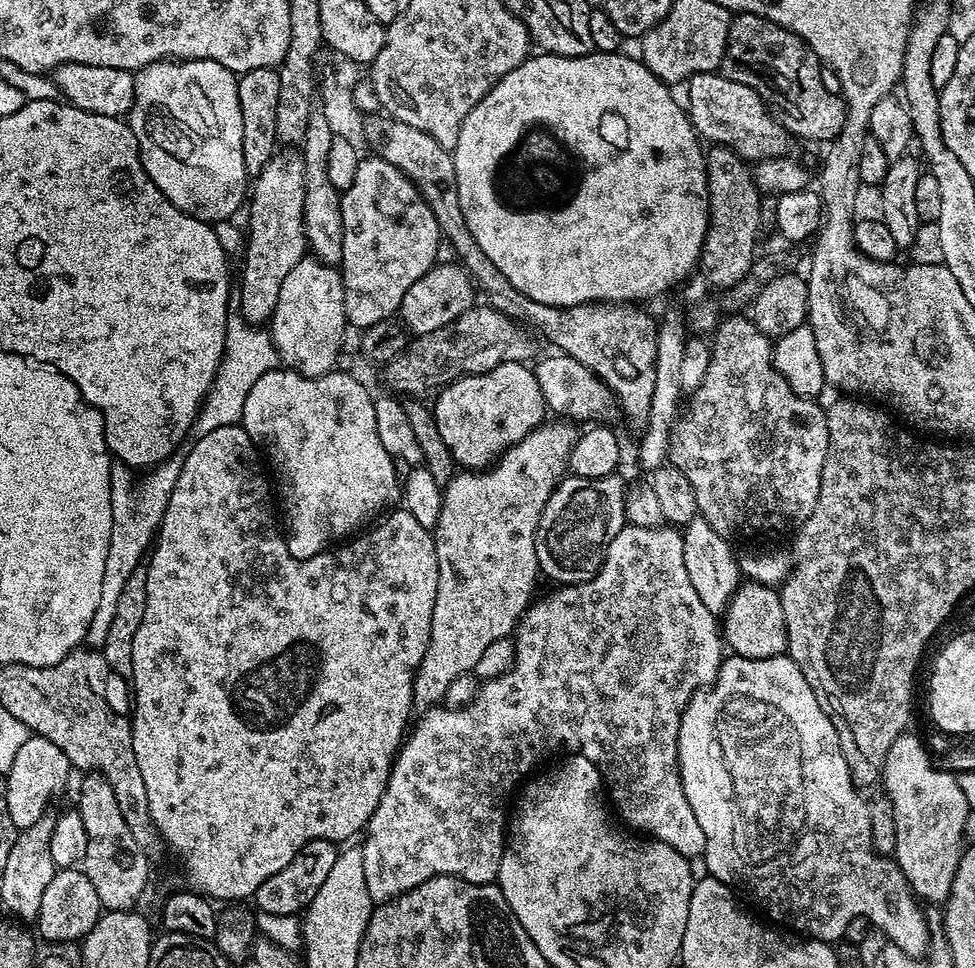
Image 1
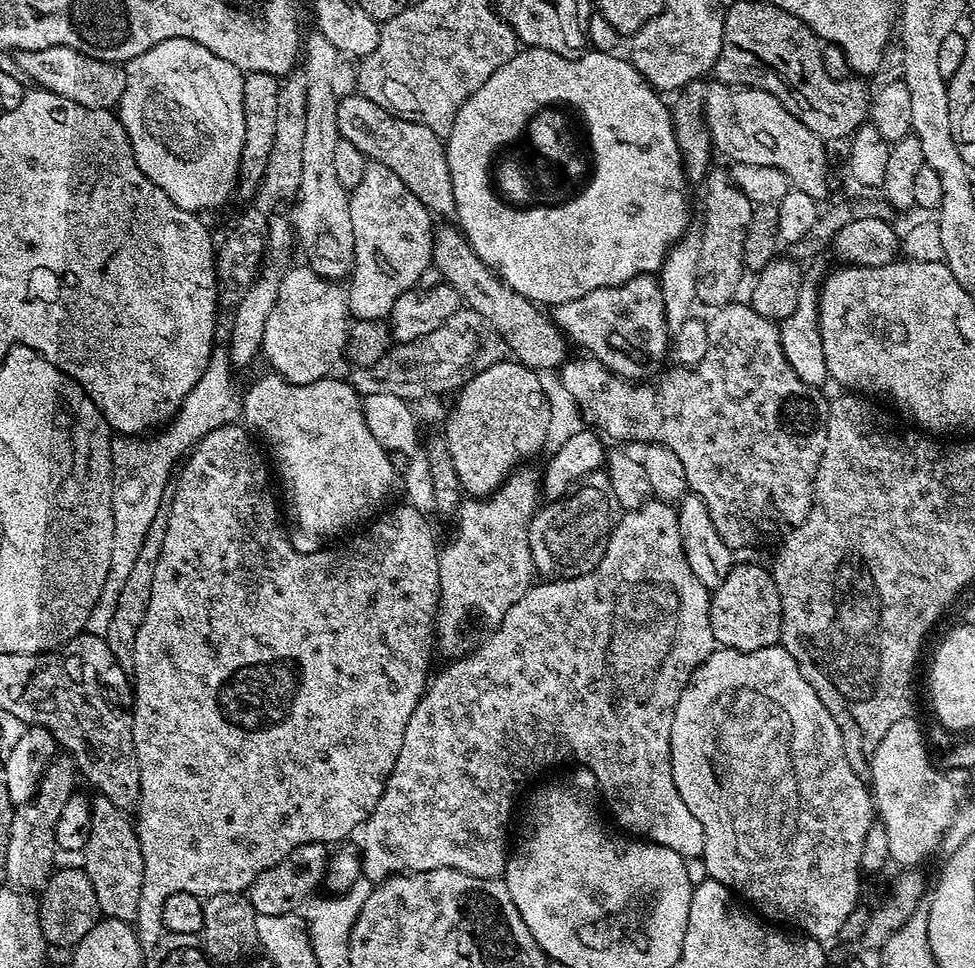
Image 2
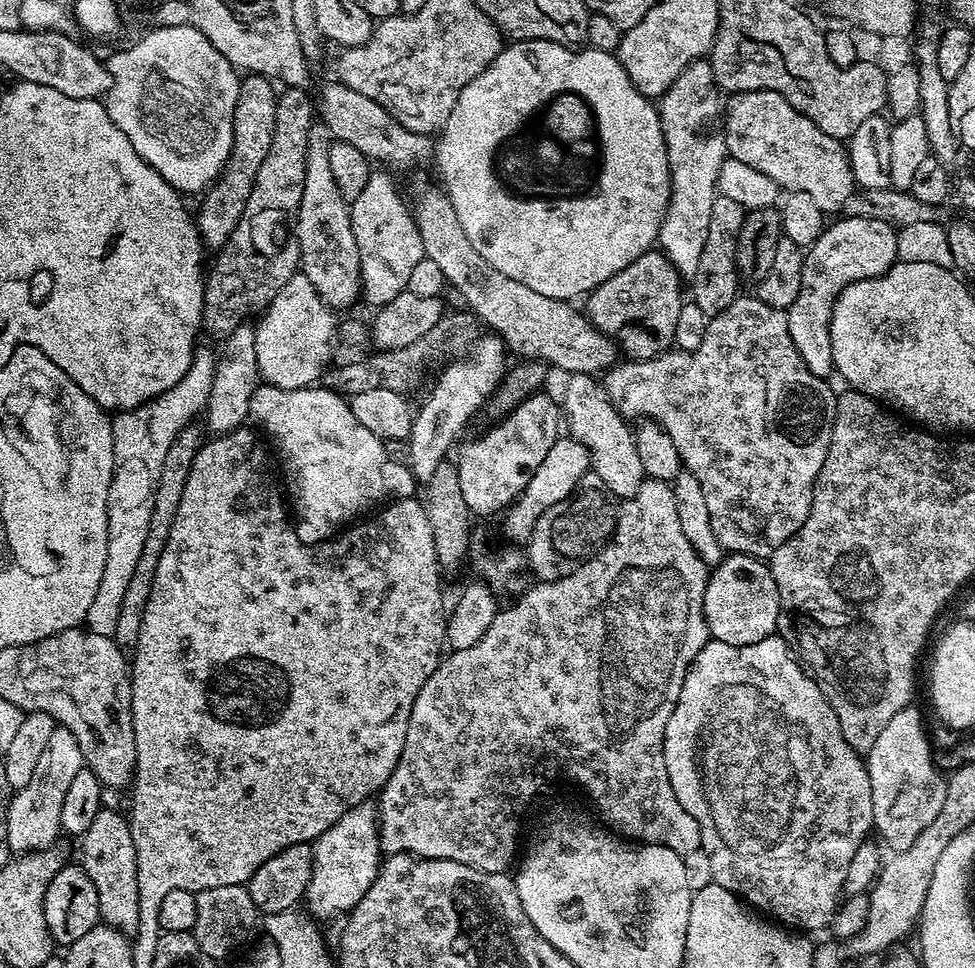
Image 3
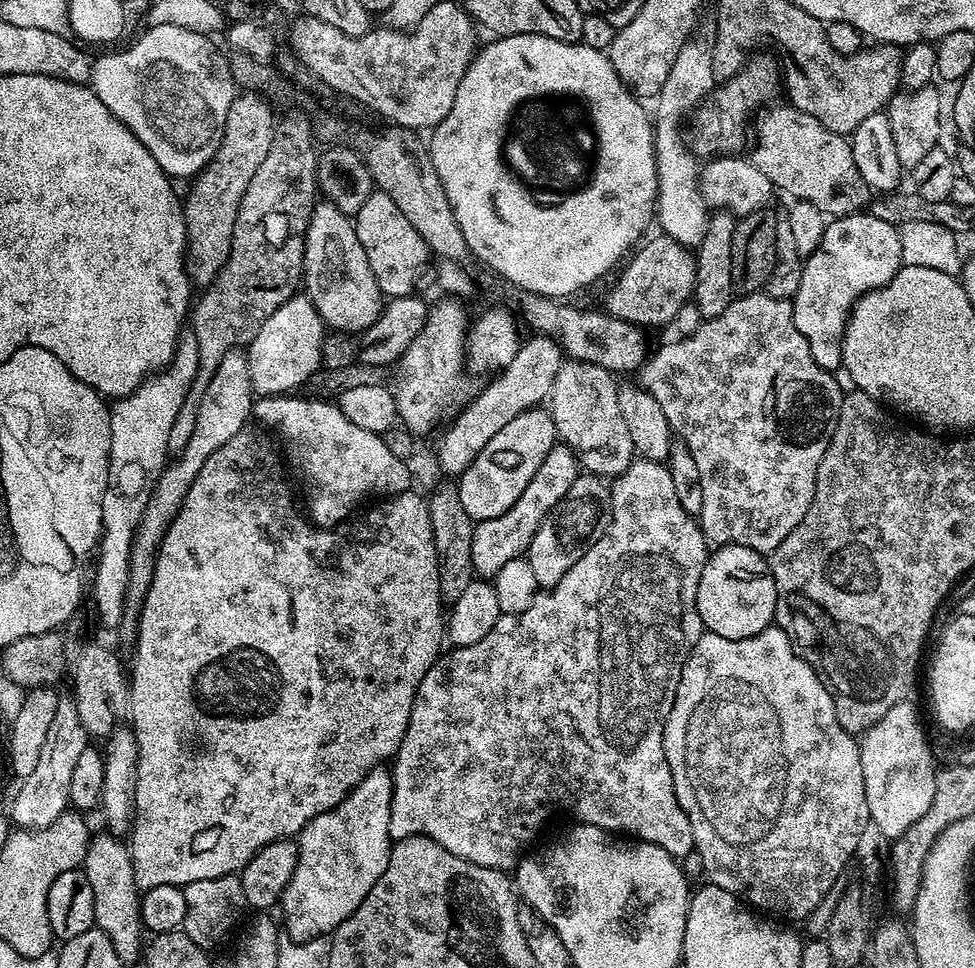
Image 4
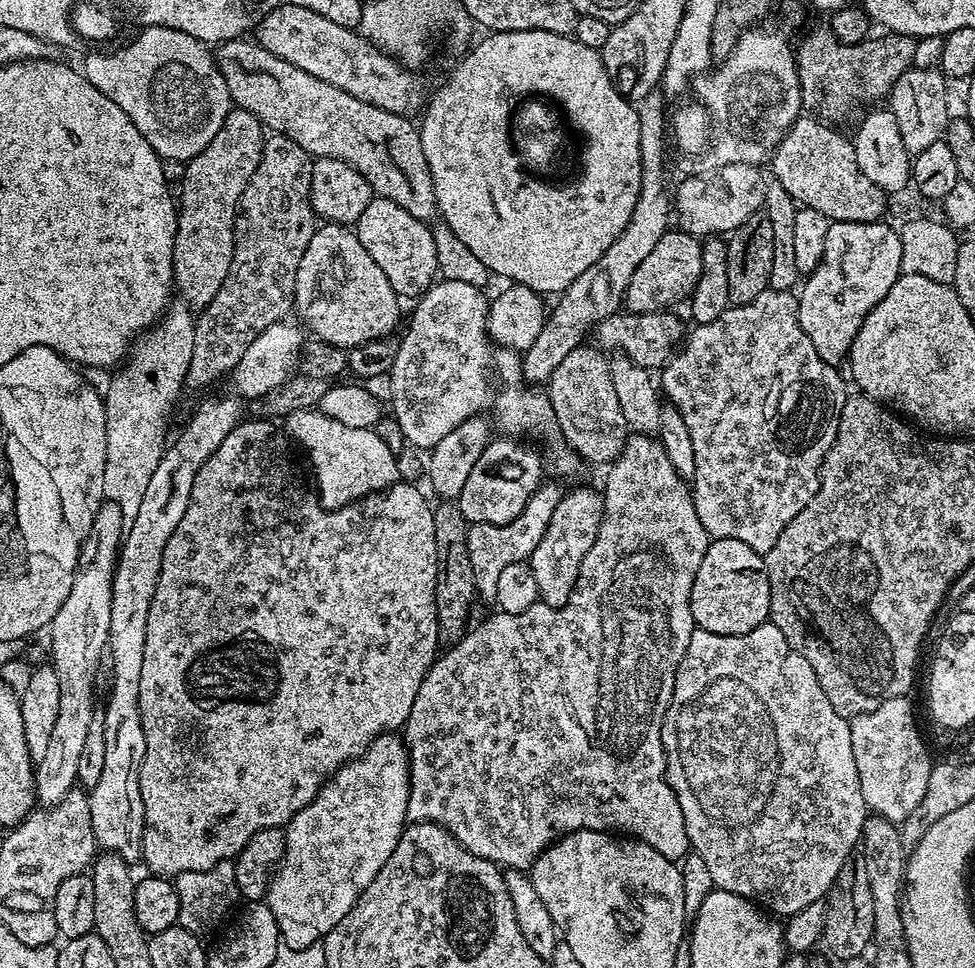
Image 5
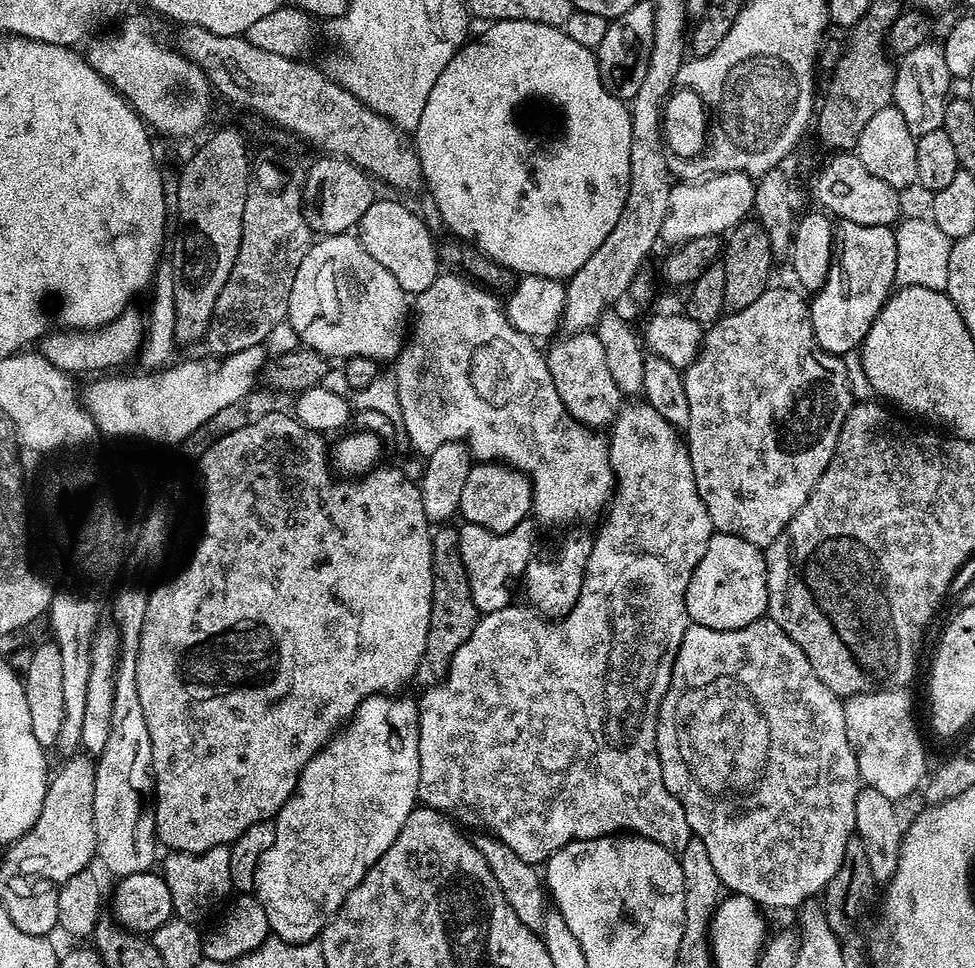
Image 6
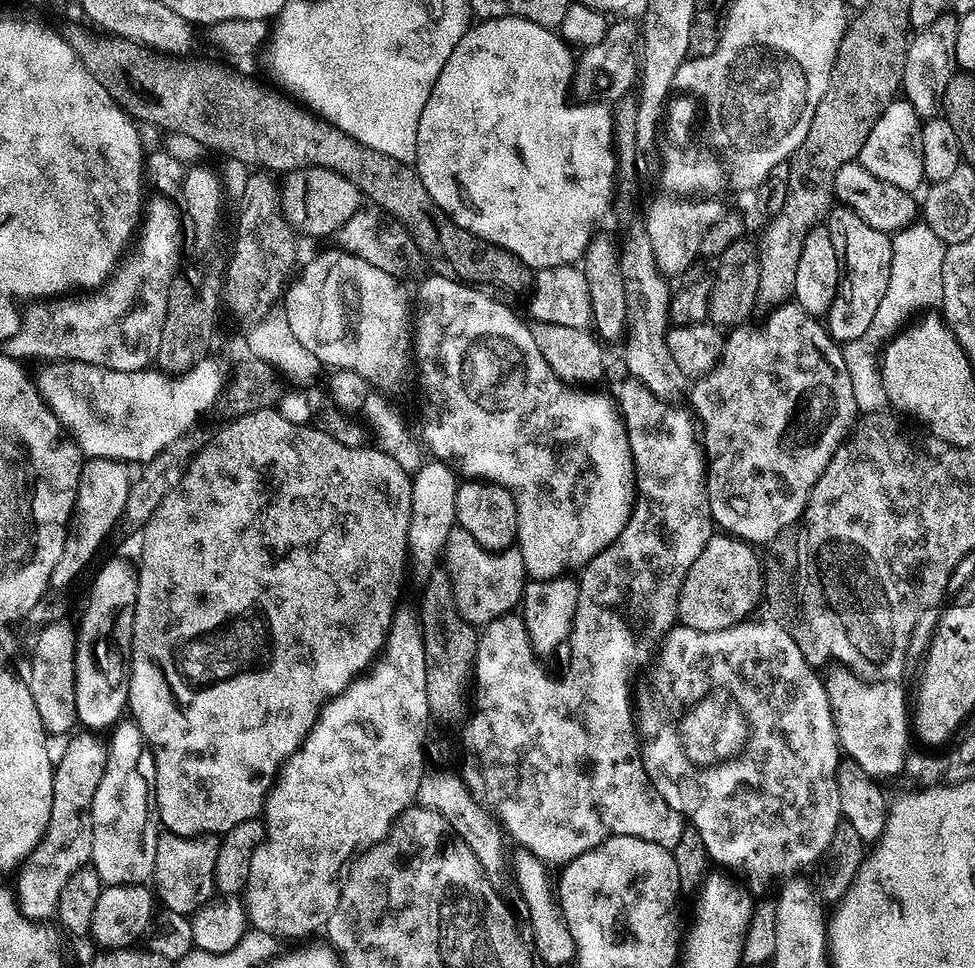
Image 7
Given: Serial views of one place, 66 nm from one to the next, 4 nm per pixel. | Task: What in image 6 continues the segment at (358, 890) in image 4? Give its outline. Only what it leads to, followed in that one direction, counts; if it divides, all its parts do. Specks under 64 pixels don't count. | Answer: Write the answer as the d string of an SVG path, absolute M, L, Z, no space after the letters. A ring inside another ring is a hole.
M377 694L363 700L356 707L356 715L337 731L336 735L320 749L318 754L314 754L310 758L310 762L306 762L300 775L300 781L297 782L291 798L280 807L274 817L276 825L274 846L270 846L270 850L266 850L266 854L262 854L262 858L258 858L254 895L256 901L262 906L262 910L266 910L271 935L285 940L287 944L307 944L319 937L326 925L332 921L336 911L342 906L342 902L346 902L350 890L354 890L354 886L358 886L358 882L362 882L368 868L374 866L374 862L378 862L378 858L382 858L382 854L386 854L386 850L390 850L390 842L394 842L394 838L398 838L398 830L402 830L406 818L410 818L410 814L418 807L418 774L420 773L418 714L420 709L415 699L411 700L410 697L404 695L408 694Z

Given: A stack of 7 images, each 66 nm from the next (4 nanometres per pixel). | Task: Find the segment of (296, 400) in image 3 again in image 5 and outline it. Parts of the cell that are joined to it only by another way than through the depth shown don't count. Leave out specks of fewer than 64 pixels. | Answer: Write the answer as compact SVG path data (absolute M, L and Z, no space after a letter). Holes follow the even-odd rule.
M311 408L290 413L286 423L287 435L308 451L312 472L316 475L314 488L323 508L331 510L353 504L371 492L386 490L401 479L397 453L371 428L342 426L342 422L334 422L334 418Z

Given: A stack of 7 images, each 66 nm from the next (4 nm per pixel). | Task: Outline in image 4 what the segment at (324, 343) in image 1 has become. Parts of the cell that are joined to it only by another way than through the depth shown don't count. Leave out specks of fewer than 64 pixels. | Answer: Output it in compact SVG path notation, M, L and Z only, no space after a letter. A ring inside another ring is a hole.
M297 294L278 306L278 310L274 310L274 314L262 322L256 337L246 348L253 393L283 396L295 393L304 386L310 376L322 368L325 335L325 322L318 310L314 310L307 295Z

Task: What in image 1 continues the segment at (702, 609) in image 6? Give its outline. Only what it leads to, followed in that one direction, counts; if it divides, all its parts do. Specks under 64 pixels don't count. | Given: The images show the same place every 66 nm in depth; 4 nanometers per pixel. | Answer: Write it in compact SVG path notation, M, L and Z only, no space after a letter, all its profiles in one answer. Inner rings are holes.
M741 583L722 613L722 640L727 647L728 644L732 647L731 651L737 656L757 660L785 655L788 639L779 591L766 584Z

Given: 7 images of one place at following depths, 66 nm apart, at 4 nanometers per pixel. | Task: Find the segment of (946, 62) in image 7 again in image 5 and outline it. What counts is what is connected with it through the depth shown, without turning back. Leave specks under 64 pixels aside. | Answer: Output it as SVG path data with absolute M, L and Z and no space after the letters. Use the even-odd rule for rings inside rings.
M939 67L908 68L894 82L890 93L890 110L898 122L898 130L902 133L902 146L906 146L909 156L915 157L926 150L926 146L934 146L934 142L942 139L944 131L948 128L950 113L948 113L948 87L946 79Z

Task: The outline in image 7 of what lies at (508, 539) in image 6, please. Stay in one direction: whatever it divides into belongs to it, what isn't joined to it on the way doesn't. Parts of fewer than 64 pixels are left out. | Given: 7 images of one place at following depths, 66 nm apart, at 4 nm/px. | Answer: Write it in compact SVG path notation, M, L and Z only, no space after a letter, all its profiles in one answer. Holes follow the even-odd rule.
M457 526L444 544L443 555L448 556L447 567L452 587L456 589L460 613L467 616L471 624L483 626L500 616L507 616L515 609L512 608L515 604L517 607L523 601L526 573L519 547L511 546L503 550L483 548L466 529Z

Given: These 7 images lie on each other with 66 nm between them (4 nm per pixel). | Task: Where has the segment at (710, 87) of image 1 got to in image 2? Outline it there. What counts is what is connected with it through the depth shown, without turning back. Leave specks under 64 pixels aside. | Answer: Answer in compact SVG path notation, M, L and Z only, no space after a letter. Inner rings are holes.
M719 82L713 83L713 85L713 88L711 89L709 87L704 94L704 121L706 121L706 123L708 124L708 132L712 136L713 149L715 149L715 151L719 153L719 155L721 152L722 155L729 156L729 161L731 161L732 164L749 164L750 166L772 166L774 170L782 170L782 174L786 174L786 178L788 179L789 185L791 185L791 187L795 189L795 191L810 194L816 199L817 202L823 201L823 196L826 195L828 192L828 152L826 149L824 149L827 148L825 141L821 140L818 134L814 134L810 130L810 126L802 126L802 122L798 122L798 118L794 118L794 114L790 114L790 110L786 110L786 106L782 106L782 102L778 102L778 98L774 98L774 94L770 94L766 90L758 90L757 88L738 88L730 84L722 84Z

